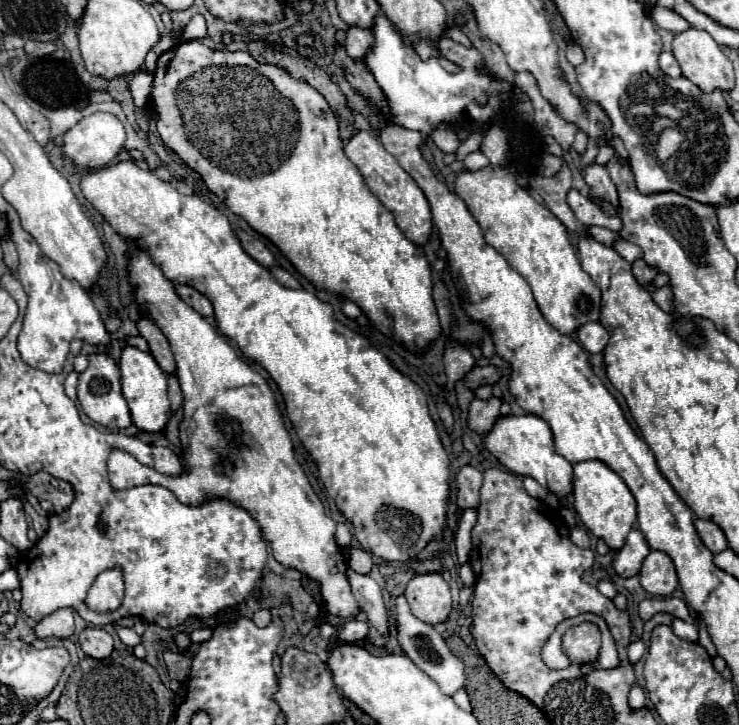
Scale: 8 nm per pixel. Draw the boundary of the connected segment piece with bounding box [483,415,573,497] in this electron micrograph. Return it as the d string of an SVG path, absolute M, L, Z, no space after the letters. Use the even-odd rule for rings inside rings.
M499 415L491 431L483 435L483 447L491 451L501 465L511 473L533 477L545 489L565 497L573 487L573 465L553 449L553 435L549 425L537 415Z

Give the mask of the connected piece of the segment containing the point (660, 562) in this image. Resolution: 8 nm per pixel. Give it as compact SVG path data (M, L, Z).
M651 551L639 571L639 579L645 591L651 595L671 595L677 587L677 573L671 557L663 551Z

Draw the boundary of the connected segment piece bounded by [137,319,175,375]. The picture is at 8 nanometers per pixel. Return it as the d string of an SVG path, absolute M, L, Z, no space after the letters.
M141 319L137 323L139 327L139 335L147 339L149 343L149 351L155 357L155 361L159 363L159 367L167 373L167 375L175 375L175 359L169 347L167 337L161 333L161 329L151 321L151 319Z

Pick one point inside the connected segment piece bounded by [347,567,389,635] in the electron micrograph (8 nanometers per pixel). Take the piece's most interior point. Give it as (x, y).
(367, 594)

